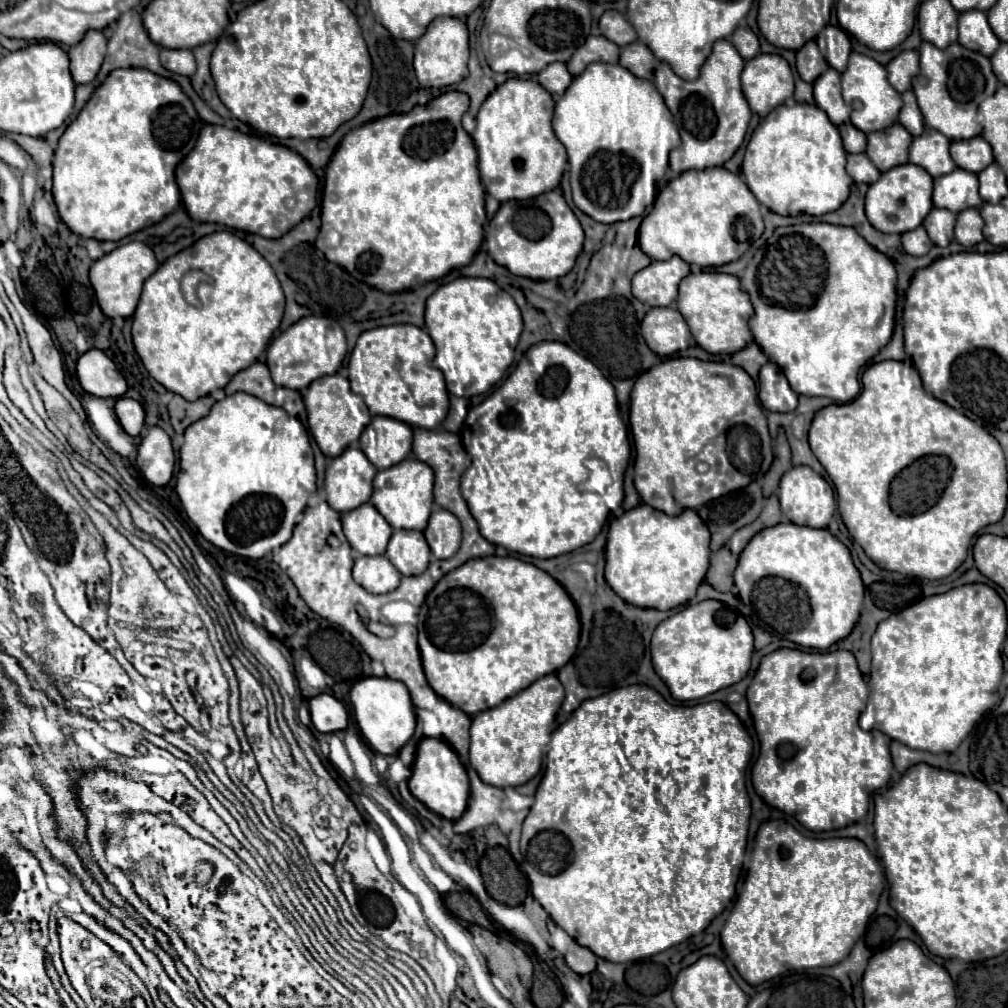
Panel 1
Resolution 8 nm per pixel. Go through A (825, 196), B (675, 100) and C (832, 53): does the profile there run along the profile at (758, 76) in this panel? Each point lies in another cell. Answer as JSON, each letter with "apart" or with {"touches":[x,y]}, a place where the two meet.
{"A":{"touches":[774,107]},"B":{"touches":[743,91]},"C":"apart"}

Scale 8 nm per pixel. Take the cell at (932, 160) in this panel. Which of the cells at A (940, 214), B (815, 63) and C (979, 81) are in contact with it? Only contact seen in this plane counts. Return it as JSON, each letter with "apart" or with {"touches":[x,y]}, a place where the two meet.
{"A":"apart","B":"apart","C":{"touches":[940,132]}}

